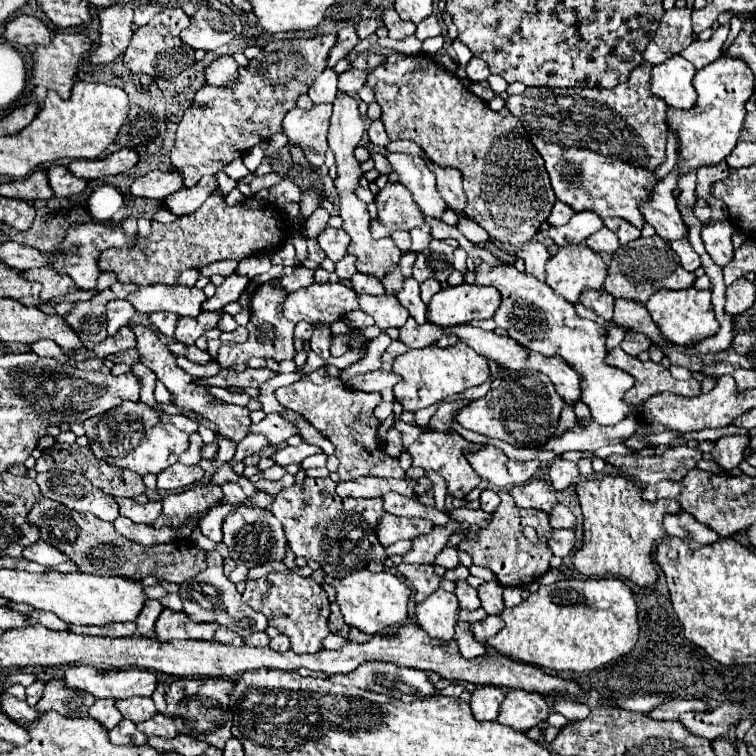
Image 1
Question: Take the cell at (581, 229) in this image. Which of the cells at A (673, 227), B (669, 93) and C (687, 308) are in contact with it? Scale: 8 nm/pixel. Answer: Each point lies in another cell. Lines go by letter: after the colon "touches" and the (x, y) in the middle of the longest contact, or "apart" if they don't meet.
A: apart
B: apart
C: apart

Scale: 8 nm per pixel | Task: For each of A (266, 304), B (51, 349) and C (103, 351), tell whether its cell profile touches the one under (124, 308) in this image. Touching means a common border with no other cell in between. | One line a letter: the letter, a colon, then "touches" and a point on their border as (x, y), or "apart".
A: apart
B: apart
C: touches (119, 328)

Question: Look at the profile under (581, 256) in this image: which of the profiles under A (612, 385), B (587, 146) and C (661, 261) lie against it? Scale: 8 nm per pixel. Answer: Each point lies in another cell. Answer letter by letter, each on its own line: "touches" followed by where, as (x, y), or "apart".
A: touches (558, 294)
B: apart
C: touches (604, 278)

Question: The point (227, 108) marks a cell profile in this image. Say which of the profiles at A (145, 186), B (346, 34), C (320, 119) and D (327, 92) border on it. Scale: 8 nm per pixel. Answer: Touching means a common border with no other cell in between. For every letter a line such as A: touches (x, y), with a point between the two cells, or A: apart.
A: touches (181, 176)
B: touches (331, 49)
C: touches (284, 116)
D: touches (313, 79)

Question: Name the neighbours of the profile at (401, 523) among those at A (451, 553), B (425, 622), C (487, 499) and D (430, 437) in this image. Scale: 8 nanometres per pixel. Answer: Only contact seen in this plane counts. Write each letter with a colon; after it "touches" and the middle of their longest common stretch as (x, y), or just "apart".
A: apart
B: apart
C: apart
D: apart

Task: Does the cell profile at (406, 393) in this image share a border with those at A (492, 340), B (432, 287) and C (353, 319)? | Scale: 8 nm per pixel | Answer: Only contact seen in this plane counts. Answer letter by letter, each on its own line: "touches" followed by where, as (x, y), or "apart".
A: touches (473, 350)
B: apart
C: apart

